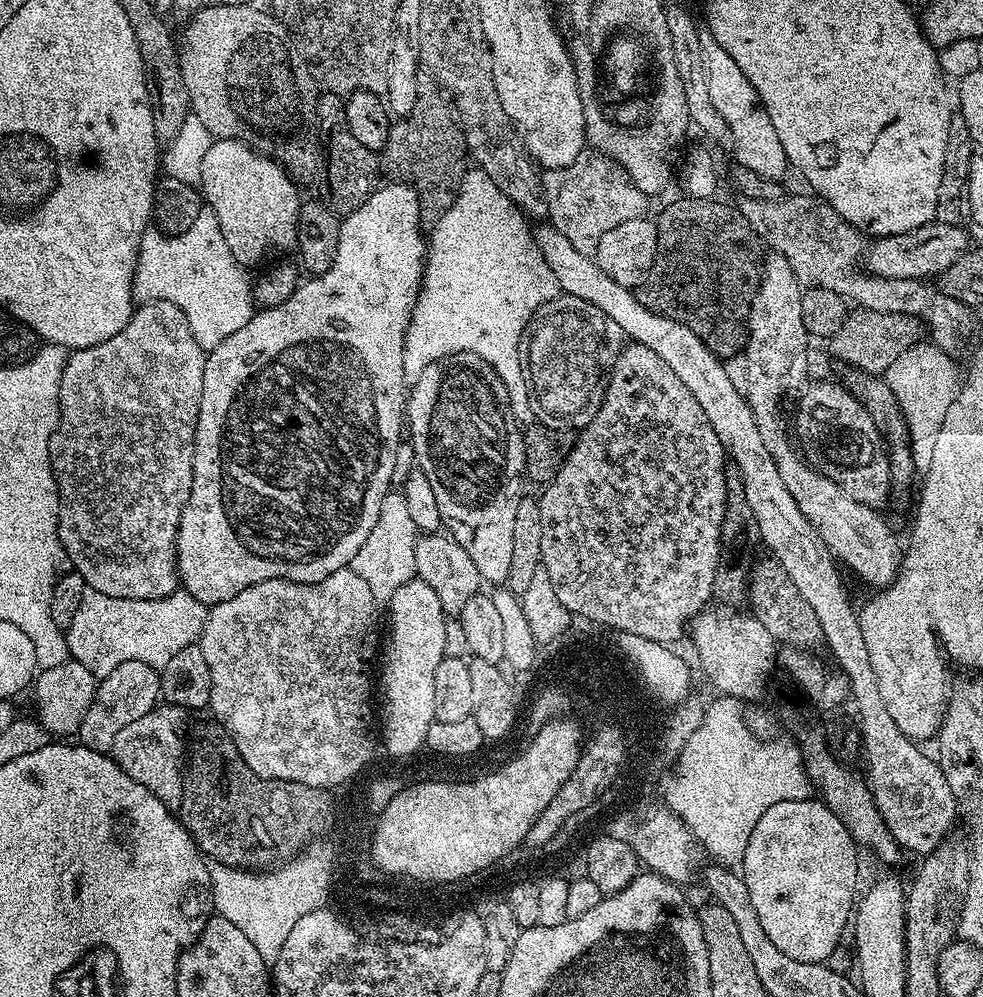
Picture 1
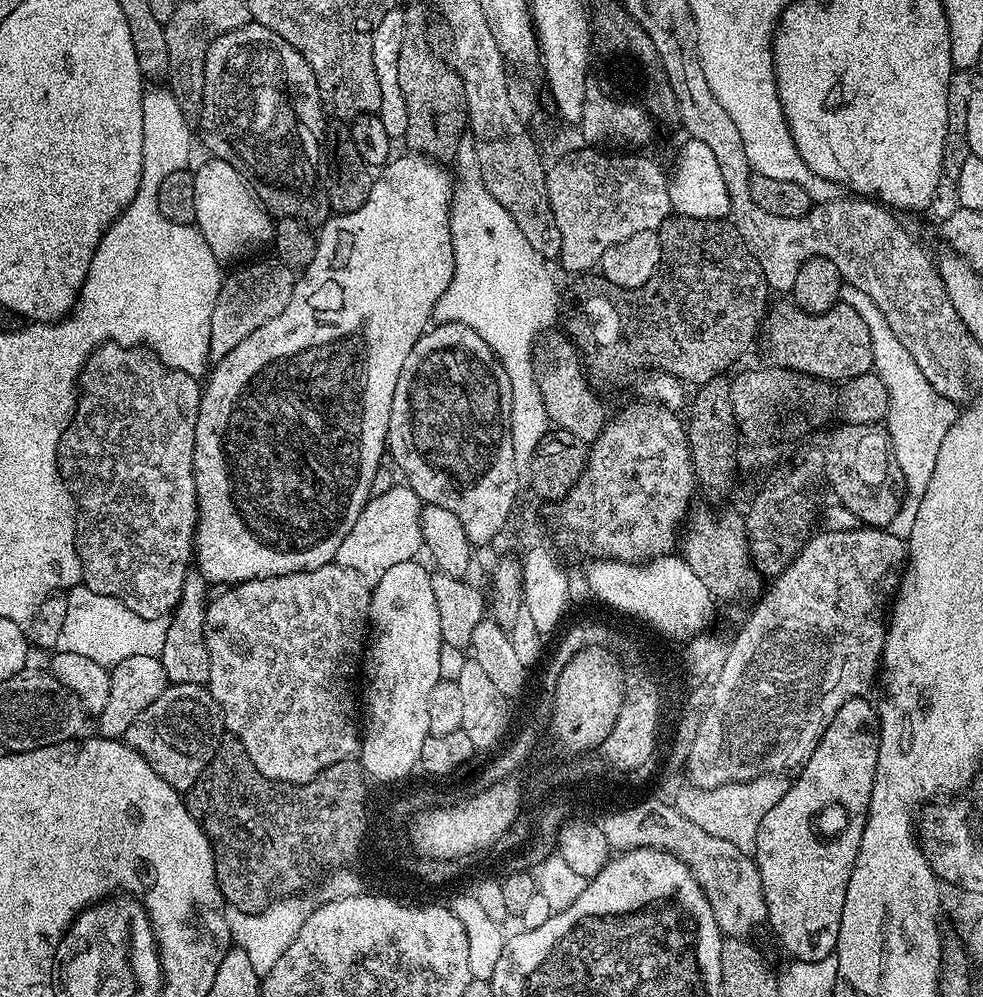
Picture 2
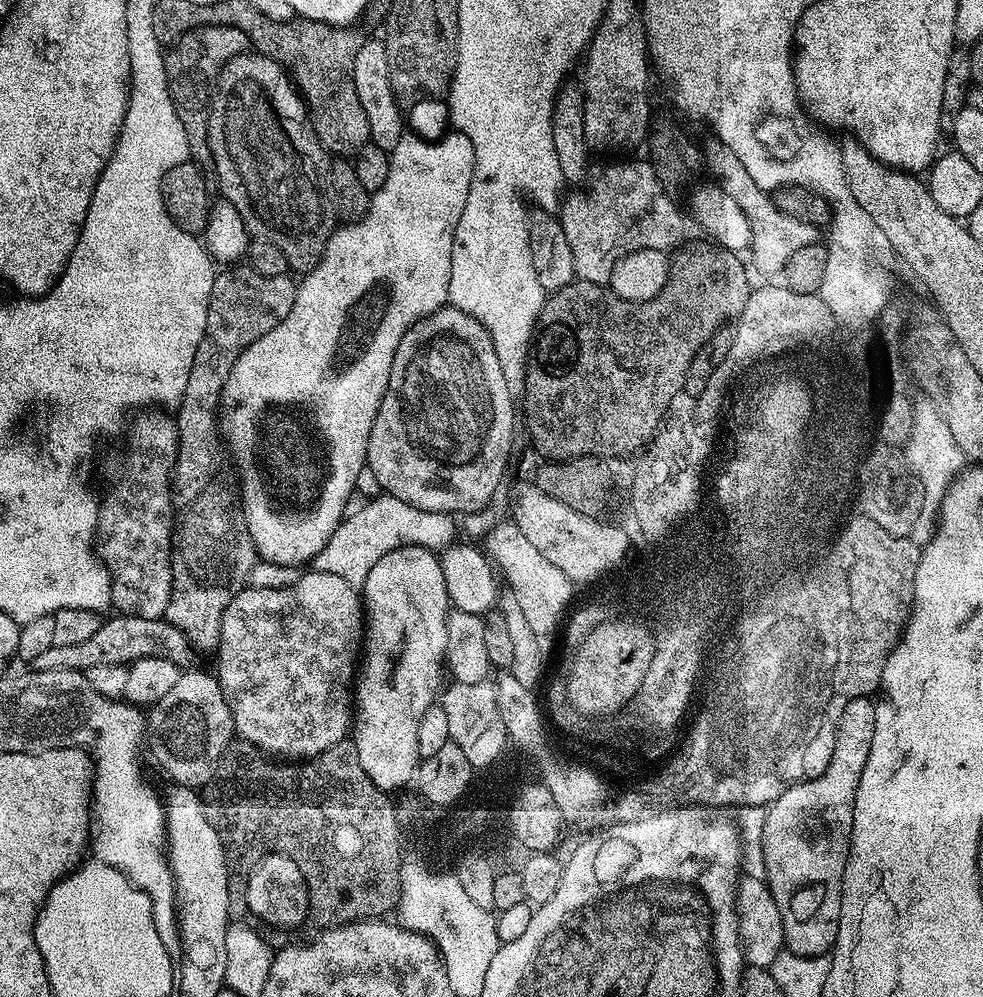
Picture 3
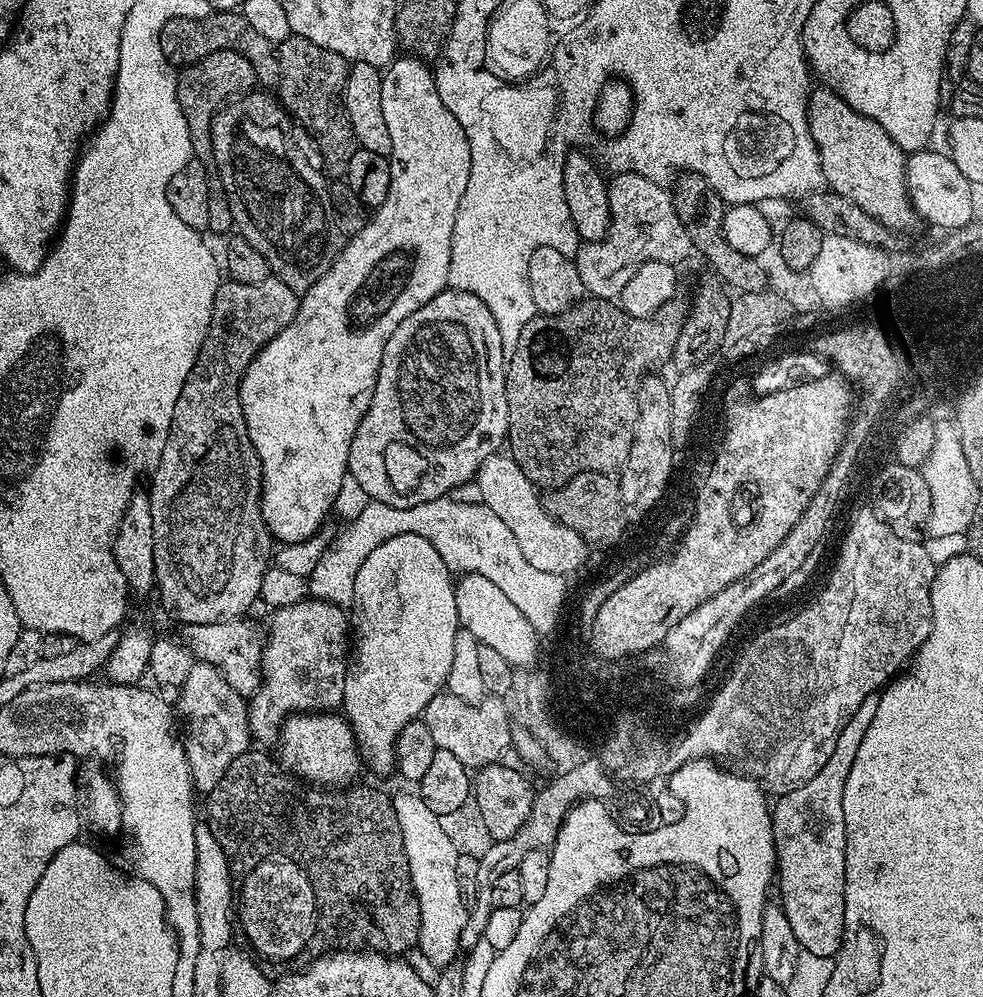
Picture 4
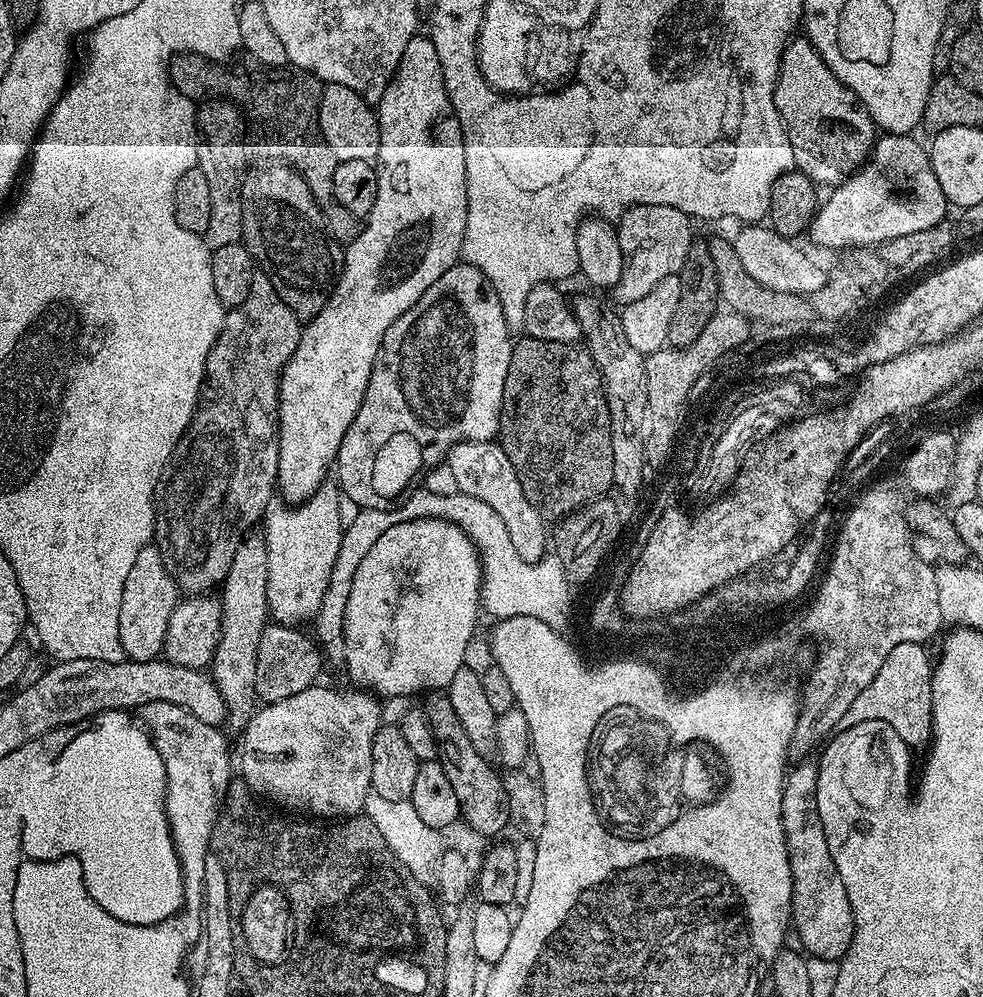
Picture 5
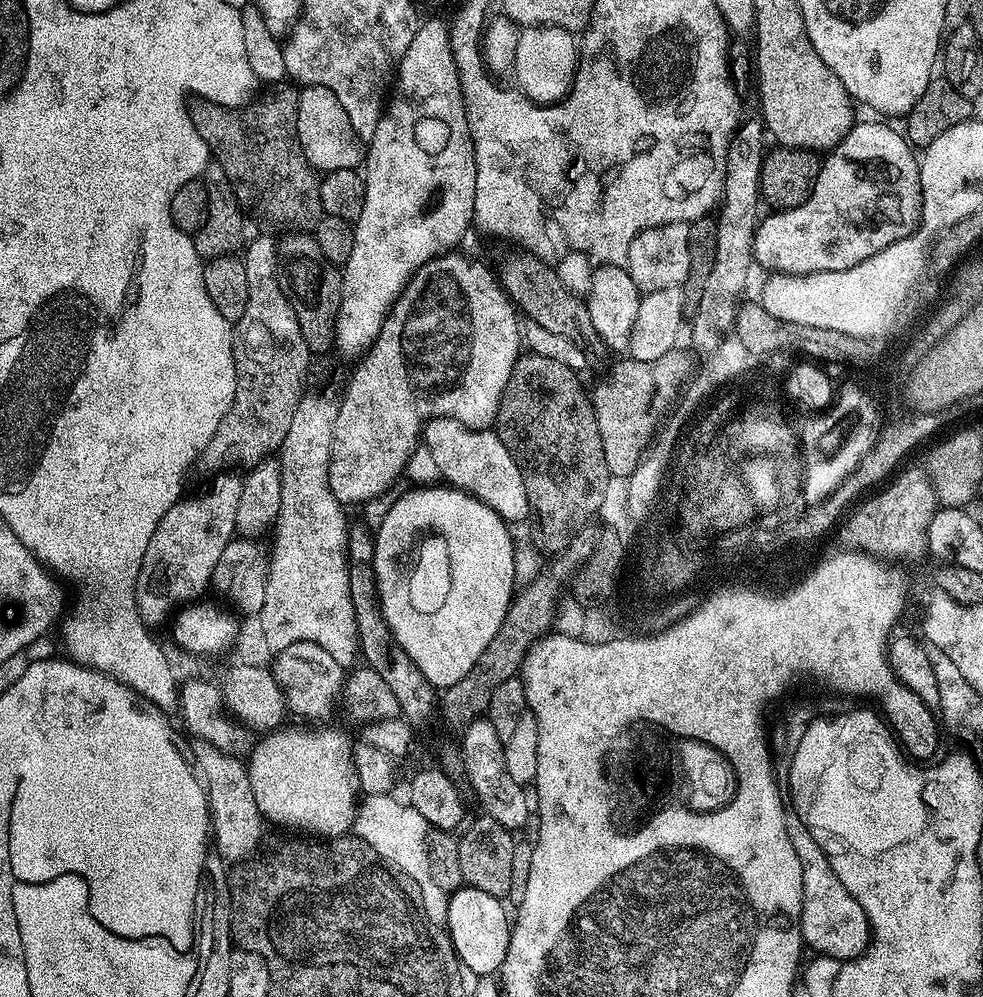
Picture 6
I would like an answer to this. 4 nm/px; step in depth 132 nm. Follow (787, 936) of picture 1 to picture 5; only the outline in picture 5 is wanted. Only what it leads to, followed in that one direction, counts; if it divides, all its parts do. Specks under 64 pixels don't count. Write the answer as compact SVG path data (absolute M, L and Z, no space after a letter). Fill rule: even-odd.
M902 642L902 646L894 646L890 654L886 654L886 662L878 674L874 674L874 682L850 702L850 710L842 714L839 727L841 729L854 726L863 720L873 718L892 718L899 708L908 704L908 695L912 692L912 679L916 679L916 740L927 745L932 738L932 674L934 671L933 657L928 657L929 649L922 644ZM815 763L800 764L787 773L782 794L782 826L792 875L790 924L794 936L796 932L799 947L808 956L839 962L846 950L850 950L854 938L854 914L850 910L850 898L846 898L846 886L842 886L842 878L838 878L838 866L834 866L834 858L830 858L830 846L826 846L826 834L816 809Z

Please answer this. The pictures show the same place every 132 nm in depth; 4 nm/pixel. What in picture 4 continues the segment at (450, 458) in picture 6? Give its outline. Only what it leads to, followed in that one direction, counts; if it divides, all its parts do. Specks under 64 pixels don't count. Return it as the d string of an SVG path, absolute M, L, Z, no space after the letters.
M499 452L488 458L479 468L474 481L480 486L482 503L497 514L506 526L512 528L513 536L518 538L524 554L534 566L542 568L548 574L564 577L564 570L580 564L580 560L584 558L582 542L572 532L550 522L538 510L538 504L534 500L534 494L538 490L522 473L521 467L512 460L511 455Z

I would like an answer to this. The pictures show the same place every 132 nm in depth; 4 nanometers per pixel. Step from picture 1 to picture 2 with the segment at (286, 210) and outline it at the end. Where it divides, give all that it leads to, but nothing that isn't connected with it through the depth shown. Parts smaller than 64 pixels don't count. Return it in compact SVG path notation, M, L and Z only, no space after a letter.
M208 158L200 169L195 169L194 210L195 227L199 228L202 238L206 238L206 246L210 246L214 258L221 262L243 261L259 253L256 243L270 235L270 225L264 220L263 206L242 174L238 174L235 166L225 160Z

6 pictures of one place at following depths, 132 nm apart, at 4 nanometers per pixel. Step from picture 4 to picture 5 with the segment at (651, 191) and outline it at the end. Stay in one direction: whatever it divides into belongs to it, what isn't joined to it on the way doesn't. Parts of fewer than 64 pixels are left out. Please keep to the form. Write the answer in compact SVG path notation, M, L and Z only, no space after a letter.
M636 204L624 211L616 228L624 269L618 282L610 289L617 305L638 302L638 298L646 298L662 278L678 276L694 239L690 224L690 218L682 214L682 210L674 210L674 206Z

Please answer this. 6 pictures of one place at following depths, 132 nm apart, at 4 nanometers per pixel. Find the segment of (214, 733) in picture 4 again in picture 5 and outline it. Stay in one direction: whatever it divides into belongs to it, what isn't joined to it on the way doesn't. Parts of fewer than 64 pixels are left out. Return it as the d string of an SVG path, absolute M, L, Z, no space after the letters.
M249 534L234 550L228 576L222 591L222 619L220 621L220 641L212 655L210 675L218 686L230 713L231 723L237 726L247 724L258 707L254 670L258 654L258 638L270 623L266 586L268 585L268 555L263 535Z

